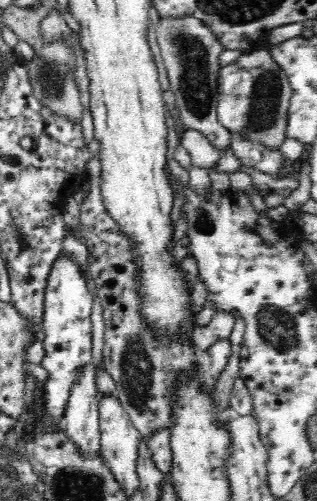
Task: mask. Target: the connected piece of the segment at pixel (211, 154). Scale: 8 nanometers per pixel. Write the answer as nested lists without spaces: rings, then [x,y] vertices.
[[[185,130],[182,134],[181,145],[188,150],[191,156],[191,164],[194,167],[212,169],[217,160],[222,158],[222,150],[218,150],[198,130]]]

